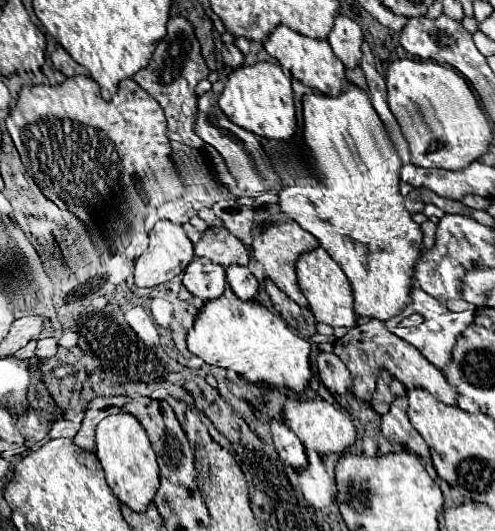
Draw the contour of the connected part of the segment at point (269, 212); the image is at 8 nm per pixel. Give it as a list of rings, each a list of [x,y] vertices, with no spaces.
[[[269,204],[263,208],[255,210],[255,220],[253,220],[253,254],[255,258],[263,264],[265,274],[297,304],[307,306],[305,296],[301,294],[299,286],[297,286],[297,276],[295,276],[295,262],[301,254],[311,252],[319,246],[317,238],[309,232],[305,232],[295,220],[291,220],[289,216],[285,216],[285,212],[281,212],[279,204]]]

